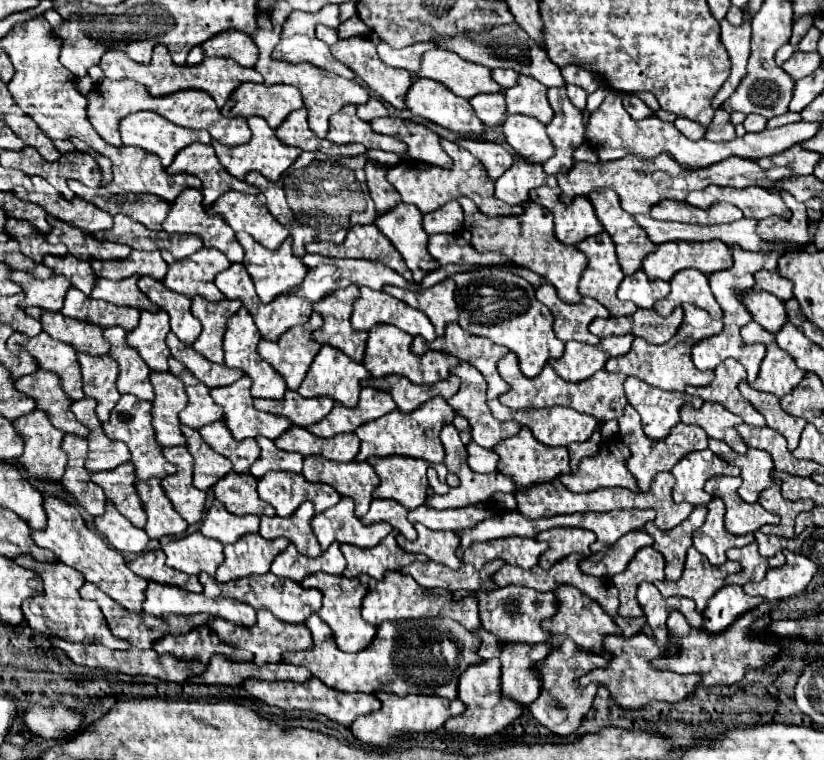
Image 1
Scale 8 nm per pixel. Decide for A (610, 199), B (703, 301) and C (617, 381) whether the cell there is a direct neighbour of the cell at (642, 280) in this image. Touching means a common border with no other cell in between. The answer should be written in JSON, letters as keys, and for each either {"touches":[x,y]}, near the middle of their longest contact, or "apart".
{"A":{"touches":[633,272]},"B":{"touches":[663,297]},"C":"apart"}

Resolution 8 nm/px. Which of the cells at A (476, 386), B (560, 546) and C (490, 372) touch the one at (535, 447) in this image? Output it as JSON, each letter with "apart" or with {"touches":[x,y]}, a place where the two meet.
{"A":{"touches":[506,438]},"B":"apart","C":"apart"}

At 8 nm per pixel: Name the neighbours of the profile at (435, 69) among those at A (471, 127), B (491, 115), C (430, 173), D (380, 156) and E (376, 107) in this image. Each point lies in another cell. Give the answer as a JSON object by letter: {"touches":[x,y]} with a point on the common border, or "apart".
{"A":{"touches":[445,85]},"B":{"touches":[486,93]},"C":"apart","D":"apart","E":"apart"}

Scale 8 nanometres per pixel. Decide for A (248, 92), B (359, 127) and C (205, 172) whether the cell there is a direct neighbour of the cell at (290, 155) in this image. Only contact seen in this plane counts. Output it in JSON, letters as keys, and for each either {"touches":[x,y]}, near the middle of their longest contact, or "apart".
{"A":{"touches":[263,119]},"B":"apart","C":{"touches":[223,165]}}

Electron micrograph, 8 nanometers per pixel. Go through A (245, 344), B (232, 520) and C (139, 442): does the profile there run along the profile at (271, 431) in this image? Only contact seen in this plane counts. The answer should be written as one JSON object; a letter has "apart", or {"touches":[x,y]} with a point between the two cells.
{"A":{"touches":[250,386]},"B":"apart","C":"apart"}

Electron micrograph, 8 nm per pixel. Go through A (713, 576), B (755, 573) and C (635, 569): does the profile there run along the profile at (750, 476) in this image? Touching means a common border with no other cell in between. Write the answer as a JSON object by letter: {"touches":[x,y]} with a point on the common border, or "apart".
{"A":"apart","B":"apart","C":"apart"}

